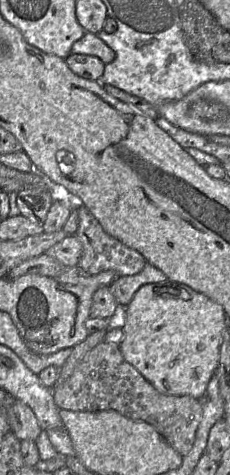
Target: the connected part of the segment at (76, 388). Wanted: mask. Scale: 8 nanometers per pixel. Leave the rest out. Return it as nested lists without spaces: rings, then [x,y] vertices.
[[[104,341],[84,356],[69,378],[58,382],[52,389],[54,401],[60,409],[79,412],[114,410],[129,419],[152,425],[182,457],[191,451],[202,418],[198,399],[159,393],[125,361],[118,345]]]

